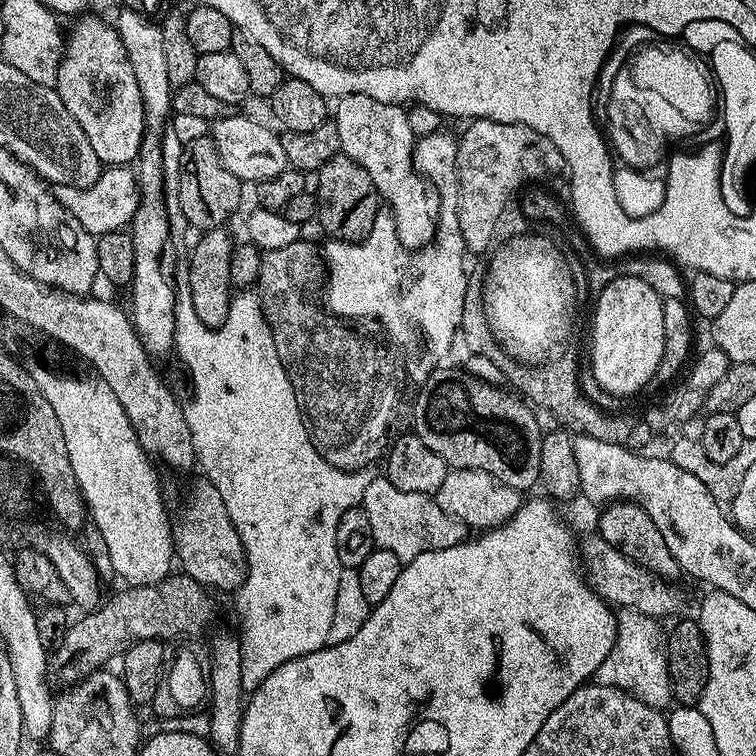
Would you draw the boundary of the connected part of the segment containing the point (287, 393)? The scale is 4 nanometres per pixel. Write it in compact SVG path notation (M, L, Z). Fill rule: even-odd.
M244 290L233 295L230 302L230 310L226 314L226 322L221 328L207 328L194 314L192 301L187 298L177 299L176 302L176 342L174 345L174 356L184 363L186 371L192 375L192 401L184 404L184 417L190 426L192 445L196 455L196 464L201 468L203 475L222 494L222 502L226 502L226 511L230 513L230 522L234 522L234 530L238 530L238 538L242 538L244 557L248 563L248 573L244 579L244 587L235 593L236 612L240 615L240 654L242 656L242 686L245 693L255 692L257 686L265 680L278 666L290 662L294 658L302 658L314 650L325 647L328 644L330 634L330 621L336 620L361 620L366 622L370 611L370 605L362 594L359 574L355 568L341 568L338 562L338 546L334 546L334 534L338 530L338 518L346 514L346 510L357 507L363 501L366 494L366 486L370 479L369 473L364 470L346 472L343 468L336 468L312 444L308 437L305 425L298 415L298 405L294 386L282 366L282 362L276 353L274 346L274 334L268 319L260 305L260 297L255 291Z

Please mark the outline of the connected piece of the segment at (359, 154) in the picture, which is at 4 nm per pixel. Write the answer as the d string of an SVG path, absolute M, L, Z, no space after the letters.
M350 94L335 101L334 123L340 152L354 158L354 162L370 174L381 201L391 211L402 246L415 250L428 247L436 239L440 194L428 177L421 176L413 165L412 149L418 136L412 133L412 124L404 111L399 104L378 102L378 98L366 94Z

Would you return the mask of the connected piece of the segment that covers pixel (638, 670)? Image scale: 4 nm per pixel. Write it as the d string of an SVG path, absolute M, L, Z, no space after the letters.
M636 608L619 609L616 612L616 641L610 654L606 654L606 662L598 666L594 680L602 686L631 692L650 707L664 710L673 703L672 687L668 677L666 636L656 624L659 624L657 617L642 614Z

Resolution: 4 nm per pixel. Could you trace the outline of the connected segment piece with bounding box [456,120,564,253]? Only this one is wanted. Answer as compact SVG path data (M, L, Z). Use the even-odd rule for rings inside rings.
M474 120L467 126L464 133L459 133L456 146L456 177L460 183L456 213L465 249L469 253L487 253L493 243L492 224L488 220L499 218L504 203L512 195L515 197L527 180L544 180L559 172L561 175L564 159L546 134L538 134L538 130L530 130L530 126L493 120Z

